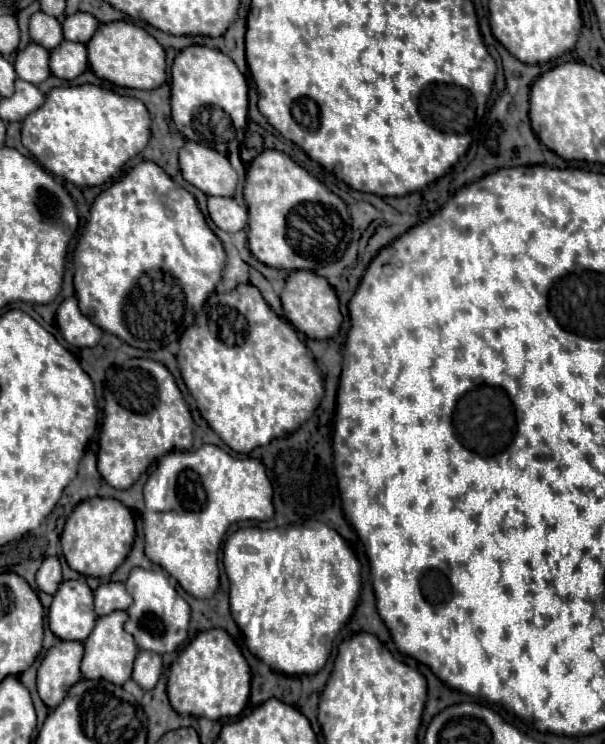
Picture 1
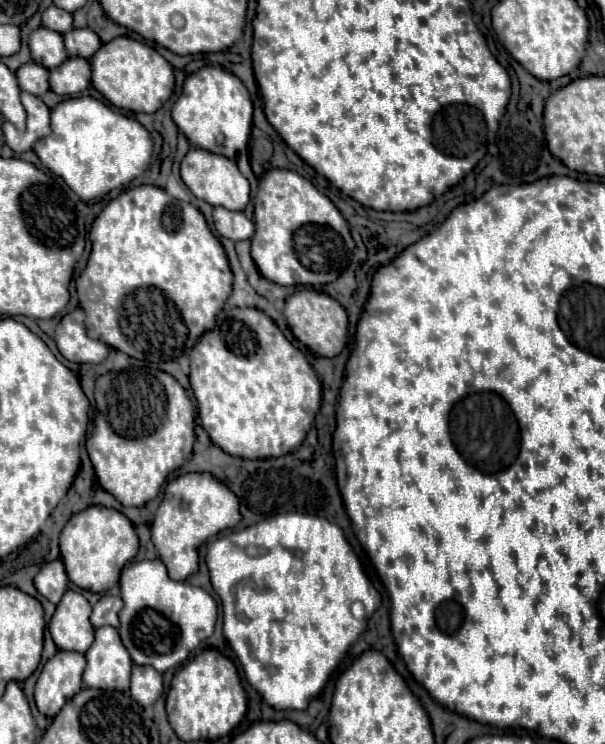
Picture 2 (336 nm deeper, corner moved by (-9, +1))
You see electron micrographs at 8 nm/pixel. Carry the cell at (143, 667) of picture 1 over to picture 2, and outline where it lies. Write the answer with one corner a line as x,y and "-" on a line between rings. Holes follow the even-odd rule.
132,667
132,699
138,701
142,707
154,705
156,699
162,695
162,675
154,671
154,667

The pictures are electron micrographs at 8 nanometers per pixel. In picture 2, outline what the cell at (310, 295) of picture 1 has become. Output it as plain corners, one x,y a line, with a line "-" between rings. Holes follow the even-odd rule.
300,289
286,299
284,315
286,315
288,325
290,325
292,333
296,335
296,339
300,343
304,343
306,347
310,347
316,355
334,357
344,349
346,337
348,337
348,313
328,293
322,293
316,289

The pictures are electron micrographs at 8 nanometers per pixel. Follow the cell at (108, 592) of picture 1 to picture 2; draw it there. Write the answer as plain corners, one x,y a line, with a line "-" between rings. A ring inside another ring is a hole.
104,595
92,609
90,621
94,627
102,627
102,625
112,625
118,627
118,613
122,611
124,603
120,597
114,595

